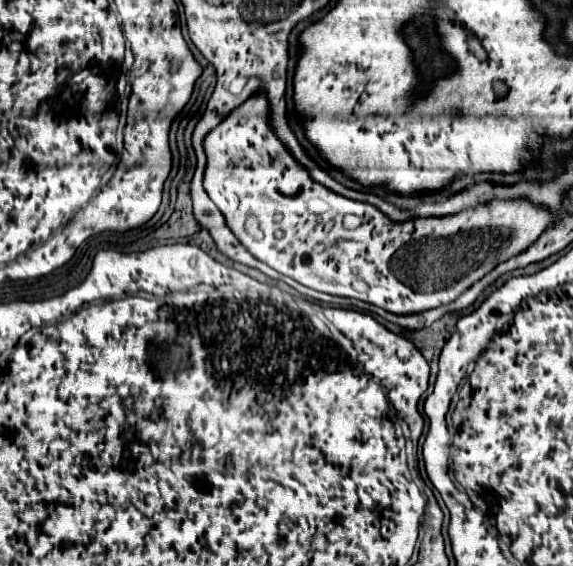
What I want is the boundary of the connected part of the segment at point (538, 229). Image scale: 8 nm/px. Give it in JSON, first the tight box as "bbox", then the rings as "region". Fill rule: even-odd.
{"bbox":[204,89,552,315],"region":[[[260,89],[254,93],[254,97],[248,97],[248,101],[232,109],[228,117],[224,117],[224,121],[220,121],[220,125],[216,125],[208,137],[204,137],[204,189],[224,215],[230,231],[256,259],[310,289],[338,297],[354,297],[396,315],[422,313],[424,309],[436,309],[456,301],[456,297],[480,281],[480,277],[488,275],[500,263],[516,257],[518,253],[524,253],[524,249],[528,249],[528,245],[532,245],[532,241],[544,233],[544,225],[552,221],[552,213],[536,209],[536,205],[524,197],[490,199],[456,215],[392,221],[376,207],[364,201],[346,199],[316,183],[310,177],[310,171],[296,163],[292,153],[276,137],[270,123],[270,113],[268,95],[264,89]],[[344,219],[360,219],[360,225],[346,227]]]}

